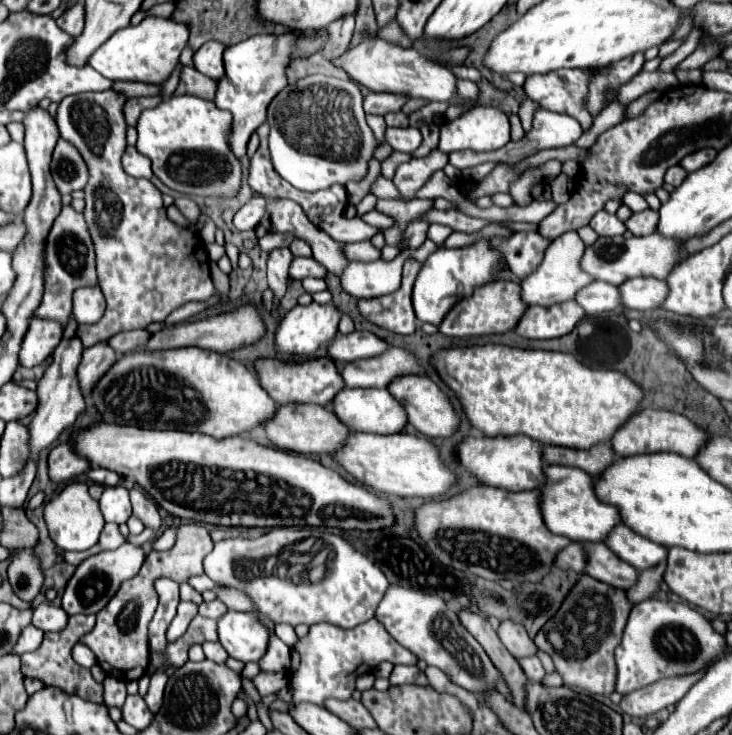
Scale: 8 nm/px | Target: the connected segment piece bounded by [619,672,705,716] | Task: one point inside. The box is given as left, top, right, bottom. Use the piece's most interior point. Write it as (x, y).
(646, 701)

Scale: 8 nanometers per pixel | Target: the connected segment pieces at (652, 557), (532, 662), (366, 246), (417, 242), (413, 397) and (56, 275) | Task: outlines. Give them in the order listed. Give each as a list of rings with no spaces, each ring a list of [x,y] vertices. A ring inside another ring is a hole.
[[[621,524],[621,528],[613,528],[613,536],[609,536],[605,544],[609,544],[609,550],[613,550],[621,560],[635,566],[639,572],[653,568],[667,558],[667,548],[639,536],[625,524]]]
[[[537,656],[521,658],[521,660],[517,660],[517,662],[521,664],[523,672],[527,674],[527,678],[529,678],[531,682],[539,682],[539,680],[545,676],[545,670],[543,670],[543,666],[541,666],[541,662],[539,662]]]
[[[370,241],[347,243],[345,254],[347,254],[349,260],[361,260],[361,262],[381,258],[381,250],[375,248]]]
[[[415,220],[407,226],[405,230],[405,242],[403,248],[419,248],[425,238],[427,238],[427,230],[429,230],[429,222],[427,220]]]
[[[401,376],[401,380],[395,380],[393,384],[389,384],[387,390],[391,392],[391,396],[395,396],[395,400],[401,400],[401,406],[409,414],[409,424],[413,424],[421,434],[451,436],[457,430],[459,418],[449,402],[449,398],[427,376]]]
[[[65,206],[61,214],[57,216],[49,236],[47,236],[47,248],[45,248],[45,294],[41,300],[41,306],[35,310],[35,316],[39,318],[51,318],[67,324],[69,312],[71,312],[71,294],[79,286],[95,286],[97,284],[97,272],[95,272],[95,252],[93,242],[85,224],[85,218],[81,212],[75,212],[71,206]]]

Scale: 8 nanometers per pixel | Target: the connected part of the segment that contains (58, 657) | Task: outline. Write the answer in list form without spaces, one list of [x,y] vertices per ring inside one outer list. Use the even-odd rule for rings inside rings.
[[[77,614],[77,616],[71,616],[69,618],[69,624],[65,630],[61,632],[45,632],[45,638],[43,638],[43,644],[31,652],[31,654],[23,654],[21,662],[23,662],[23,674],[29,676],[29,678],[39,678],[43,680],[45,686],[57,686],[65,692],[71,692],[85,700],[91,700],[91,702],[99,702],[103,704],[103,684],[95,682],[91,672],[83,666],[79,666],[73,658],[71,658],[71,650],[73,646],[81,640],[81,636],[85,636],[91,628],[95,626],[95,616],[89,614]]]

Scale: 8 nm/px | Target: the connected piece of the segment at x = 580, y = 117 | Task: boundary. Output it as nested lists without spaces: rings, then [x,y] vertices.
[[[555,70],[547,74],[531,74],[525,82],[525,92],[531,100],[539,102],[541,108],[569,114],[589,130],[593,124],[591,114],[583,108],[587,96],[589,72],[587,70]]]

